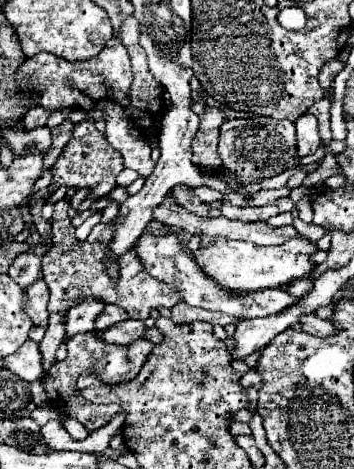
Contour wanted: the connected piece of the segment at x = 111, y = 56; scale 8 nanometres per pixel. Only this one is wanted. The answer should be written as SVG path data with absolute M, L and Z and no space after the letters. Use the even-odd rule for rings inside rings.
M118 38L106 42L102 52L96 58L82 62L68 62L54 54L40 52L34 58L22 62L16 70L16 82L24 90L36 90L42 94L42 106L48 110L62 108L80 108L85 111L104 110L106 114L106 138L108 142L122 154L124 166L136 170L140 176L148 178L154 170L154 162L150 158L150 146L146 140L128 134L132 126L132 112L128 106L128 90L132 84L132 68L130 58L124 44ZM44 88L44 92L42 92Z

